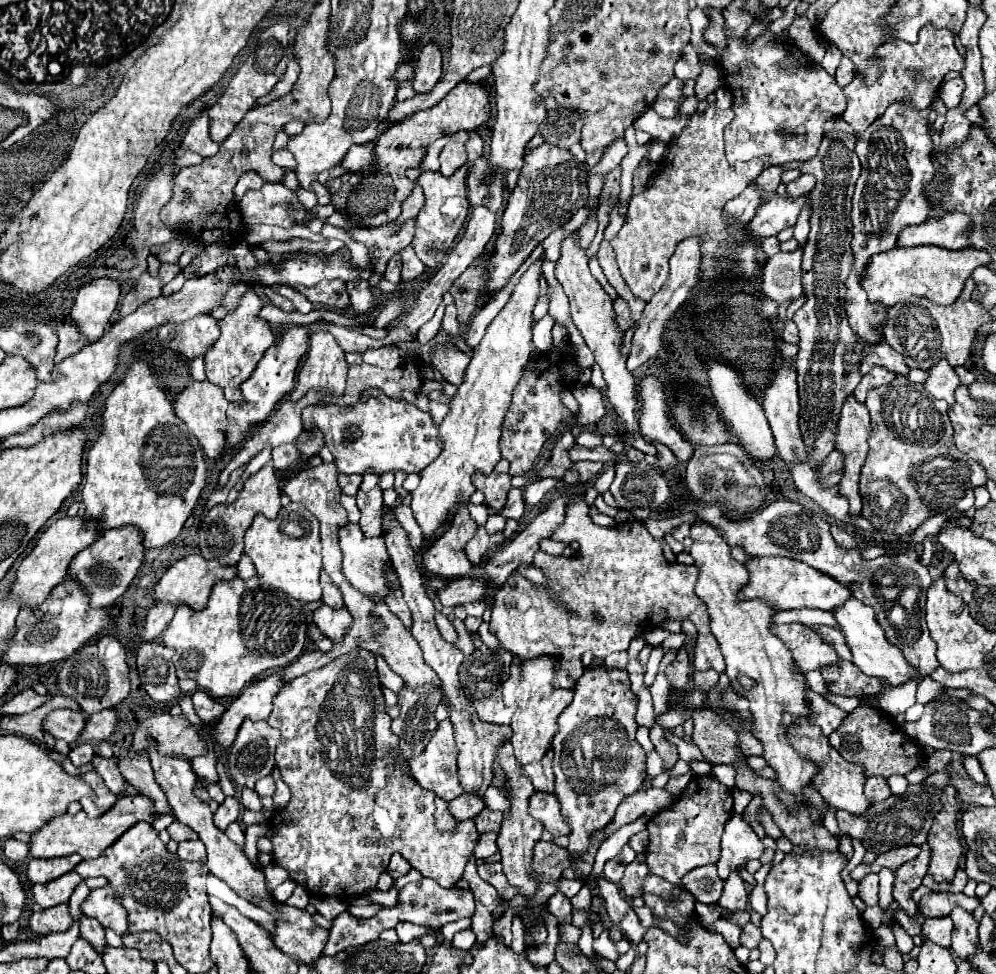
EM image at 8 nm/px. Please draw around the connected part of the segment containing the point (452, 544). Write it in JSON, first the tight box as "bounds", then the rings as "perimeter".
{"bounds":[424,506,478,578],"perimeter":[[[462,506],[450,528],[444,532],[444,536],[440,536],[428,550],[424,550],[424,566],[432,576],[438,578],[464,578],[468,576],[472,564],[464,552],[466,542],[476,534],[478,524],[470,518],[468,508]]]}

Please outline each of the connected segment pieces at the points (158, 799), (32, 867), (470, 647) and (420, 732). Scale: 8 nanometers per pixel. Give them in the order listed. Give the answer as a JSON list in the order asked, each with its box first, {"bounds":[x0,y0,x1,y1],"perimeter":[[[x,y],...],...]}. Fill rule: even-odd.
[{"bounds":[118,752,172,814],"perimeter":[[[138,752],[122,754],[118,758],[118,768],[120,768],[122,776],[126,778],[126,782],[130,782],[140,794],[154,800],[154,806],[158,812],[172,814],[172,808],[168,806],[164,792],[160,790],[160,786],[154,780],[154,772],[152,772],[152,766],[150,766],[150,760],[146,754],[138,754]]]},{"bounds":[28,854,82,884],"perimeter":[[[80,854],[68,856],[68,858],[50,858],[50,860],[42,860],[42,858],[34,858],[28,864],[28,880],[32,884],[46,884],[54,878],[60,878],[62,874],[74,870],[74,866],[82,862]]]},{"bounds":[453,618,474,654],"perimeter":[[[456,618],[453,621],[453,626],[458,634],[458,640],[454,642],[456,648],[458,648],[462,654],[472,654],[472,652],[474,652],[474,644],[472,644],[472,638],[468,636],[464,622]]]},{"bounds":[392,686,442,762],"perimeter":[[[402,686],[398,694],[400,716],[392,720],[392,732],[400,738],[398,748],[402,758],[408,762],[416,754],[424,752],[424,746],[432,740],[436,732],[434,710],[442,702],[442,692],[436,686],[420,686],[420,690],[412,690],[410,686]]]}]

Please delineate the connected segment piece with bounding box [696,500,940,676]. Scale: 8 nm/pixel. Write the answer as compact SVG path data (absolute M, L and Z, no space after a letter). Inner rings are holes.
M776 500L770 506L762 508L750 520L732 522L722 516L718 504L698 504L698 516L712 524L716 530L724 534L728 546L740 546L750 556L788 556L806 562L808 566L836 578L838 582L850 586L852 594L870 604L876 612L876 620L882 626L888 642L898 646L906 660L920 670L922 676L930 676L940 664L936 660L936 642L932 638L914 638L914 636L930 636L924 622L924 604L926 592L930 586L928 568L916 560L914 550L908 550L900 556L880 556L876 560L862 560L860 546L854 550L840 548L828 528L828 522L816 516L814 512L806 512L800 504L790 500ZM886 588L896 588L894 594L886 594Z

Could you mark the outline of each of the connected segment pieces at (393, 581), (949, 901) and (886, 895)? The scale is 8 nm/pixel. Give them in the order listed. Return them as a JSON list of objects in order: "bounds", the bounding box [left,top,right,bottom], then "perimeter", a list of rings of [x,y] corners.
[{"bounds":[384,570,412,630],"perimeter":[[[388,570],[386,578],[388,578],[388,584],[390,584],[392,592],[388,594],[388,600],[384,600],[384,602],[388,604],[390,612],[392,612],[392,614],[396,614],[396,616],[402,620],[402,624],[410,630],[410,626],[412,626],[412,614],[410,614],[410,610],[408,610],[408,606],[406,606],[404,598],[402,598],[402,590],[400,590],[398,576],[396,576],[392,570]]]},{"bounds":[918,892,980,918],"perimeter":[[[932,892],[932,894],[926,894],[918,908],[922,910],[922,914],[926,918],[944,918],[944,916],[950,916],[950,912],[960,906],[964,910],[970,910],[974,912],[978,908],[980,900],[978,898],[968,898],[966,894],[950,894],[950,892]]]},{"bounds":[880,870,894,910],"perimeter":[[[882,870],[880,874],[880,908],[886,910],[892,902],[892,882],[894,882],[894,872],[892,870]]]}]

